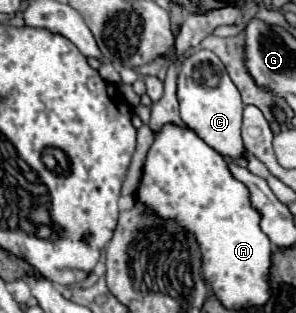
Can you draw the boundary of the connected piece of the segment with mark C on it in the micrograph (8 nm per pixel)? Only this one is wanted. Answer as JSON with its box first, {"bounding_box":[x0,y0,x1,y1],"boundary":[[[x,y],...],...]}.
{"bounding_box":[178,50,244,160],"boundary":[[[200,50],[186,58],[180,64],[178,74],[178,102],[180,102],[180,118],[192,128],[208,146],[230,160],[244,158],[244,142],[240,136],[242,126],[242,98],[234,82],[230,80],[224,64],[210,50]]]}

